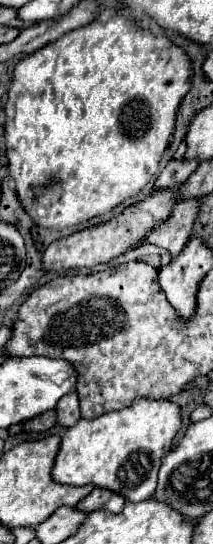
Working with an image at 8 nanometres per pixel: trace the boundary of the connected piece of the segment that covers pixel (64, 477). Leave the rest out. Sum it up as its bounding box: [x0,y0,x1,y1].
[51,399,181,501]

